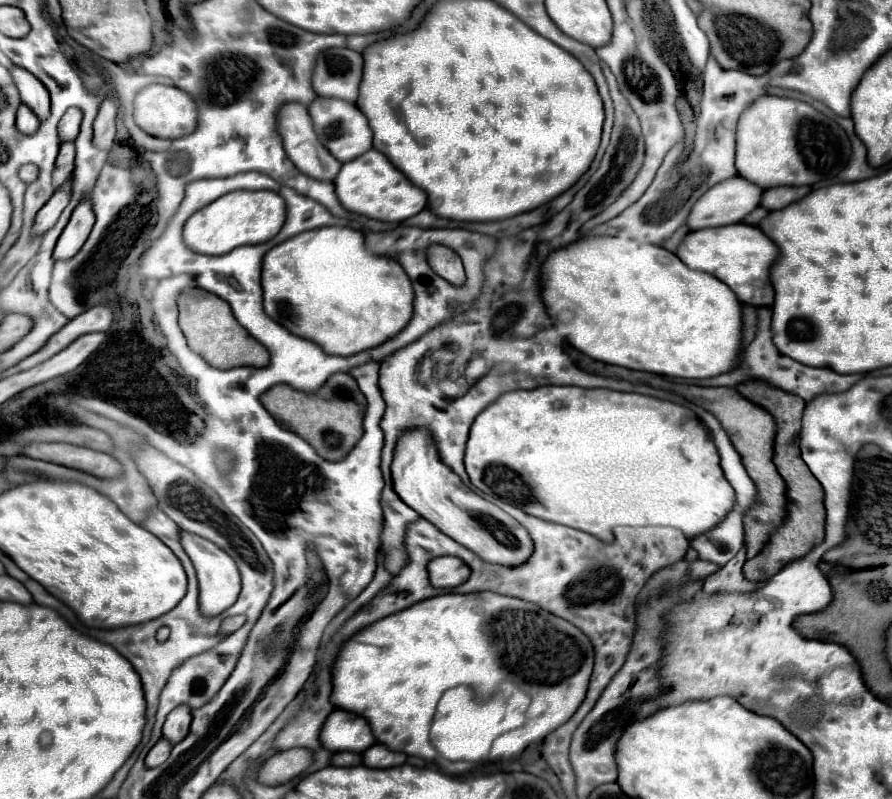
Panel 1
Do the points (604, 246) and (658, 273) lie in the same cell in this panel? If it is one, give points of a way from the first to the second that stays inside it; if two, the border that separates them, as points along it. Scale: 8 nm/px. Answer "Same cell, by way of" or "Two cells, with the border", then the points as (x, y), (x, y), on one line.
Same cell, by way of (649, 266)

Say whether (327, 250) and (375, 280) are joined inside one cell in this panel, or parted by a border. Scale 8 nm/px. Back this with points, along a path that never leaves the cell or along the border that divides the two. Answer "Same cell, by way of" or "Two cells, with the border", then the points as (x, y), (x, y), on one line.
Same cell, by way of (350, 271)

